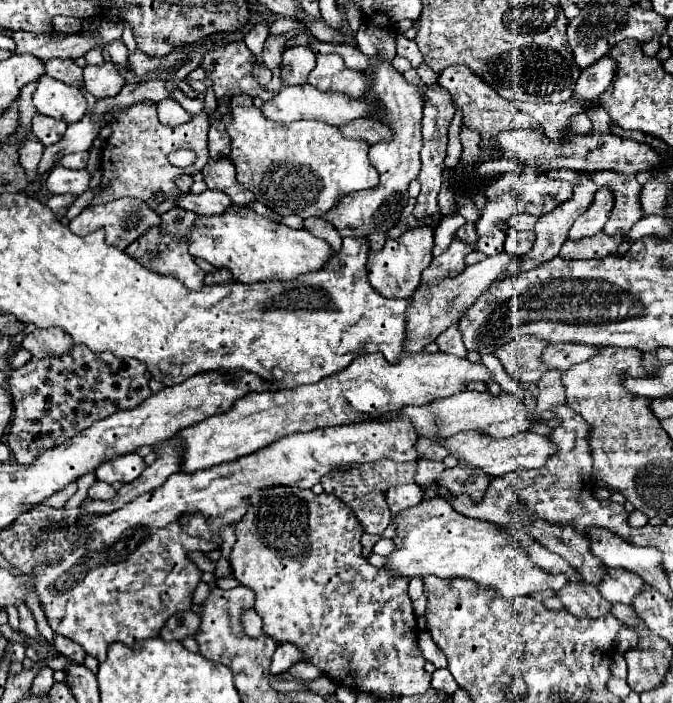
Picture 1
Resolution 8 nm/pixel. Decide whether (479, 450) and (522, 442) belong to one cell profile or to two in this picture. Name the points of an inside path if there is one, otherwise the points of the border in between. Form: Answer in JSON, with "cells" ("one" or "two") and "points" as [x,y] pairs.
{"cells":"one","points":[[500,454]]}

